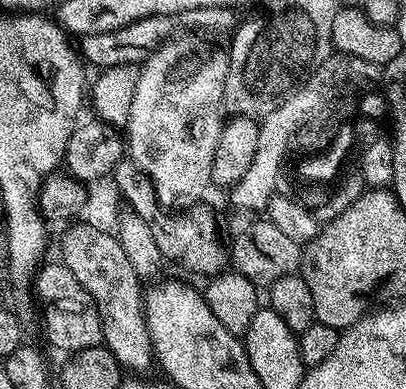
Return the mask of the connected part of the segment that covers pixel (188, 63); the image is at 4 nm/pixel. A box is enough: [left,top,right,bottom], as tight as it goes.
[124,43,229,206]

